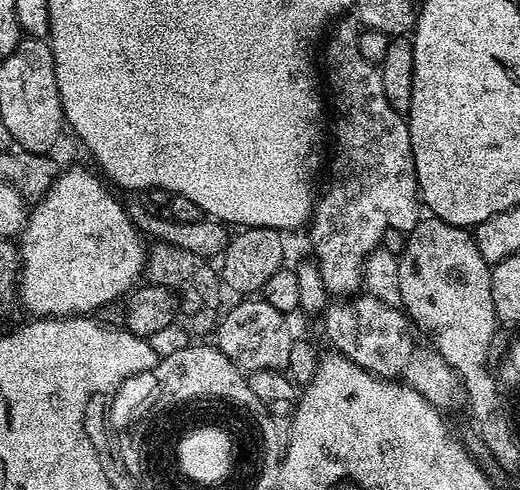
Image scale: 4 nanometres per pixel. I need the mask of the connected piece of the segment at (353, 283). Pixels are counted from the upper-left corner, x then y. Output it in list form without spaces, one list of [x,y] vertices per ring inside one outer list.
[[[343,16],[337,19],[333,30],[334,35],[326,46],[324,82],[325,85],[326,82],[330,85],[334,106],[338,109],[338,115],[334,118],[334,171],[330,174],[330,187],[323,194],[321,191],[317,199],[308,231],[310,230],[310,238],[314,241],[318,274],[322,277],[327,292],[338,294],[334,296],[354,296],[363,289],[362,269],[366,267],[370,253],[381,247],[384,232],[388,228],[398,228],[405,232],[413,230],[423,217],[424,207],[418,193],[410,127],[407,119],[388,104],[384,96],[381,69],[368,64],[368,60],[360,56],[360,23],[357,17]]]

